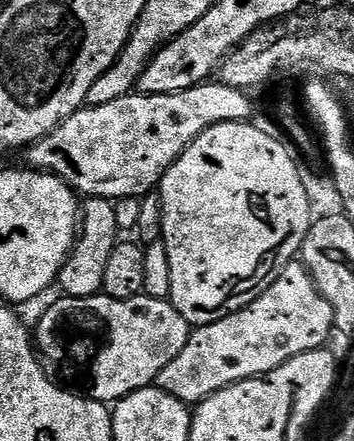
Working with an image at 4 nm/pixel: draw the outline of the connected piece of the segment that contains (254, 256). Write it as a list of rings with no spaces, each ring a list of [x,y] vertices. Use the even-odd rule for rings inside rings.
[[[253,122],[241,123],[217,123],[212,125],[188,149],[183,155],[166,170],[160,184],[160,198],[162,200],[162,225],[160,228],[161,242],[166,244],[168,253],[168,269],[172,273],[172,289],[169,302],[188,322],[194,327],[203,327],[212,321],[220,321],[240,309],[244,309],[256,297],[260,297],[270,288],[272,281],[280,277],[280,273],[289,263],[295,262],[296,256],[301,252],[304,237],[310,231],[312,214],[310,215],[310,195],[306,192],[306,183],[298,172],[298,163],[290,156],[290,151],[274,135],[253,127]]]

